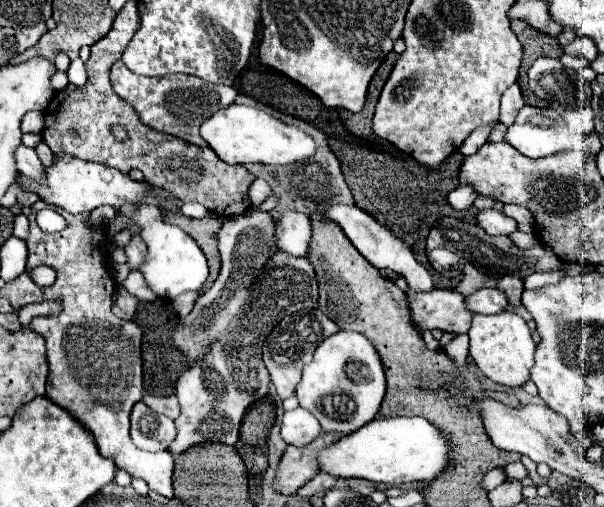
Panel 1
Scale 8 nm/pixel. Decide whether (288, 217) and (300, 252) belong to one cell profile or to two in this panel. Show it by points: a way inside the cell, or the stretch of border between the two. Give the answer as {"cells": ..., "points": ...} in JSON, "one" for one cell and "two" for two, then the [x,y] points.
{"cells":"one","points":[[296,243]]}

